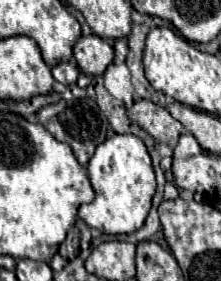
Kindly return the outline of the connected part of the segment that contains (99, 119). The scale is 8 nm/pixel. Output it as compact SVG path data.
M60 100L58 104L50 104L50 106L44 106L40 112L38 112L38 122L56 138L56 140L62 140L66 142L76 160L86 166L90 156L94 154L96 146L102 144L106 140L106 132L108 132L108 120L106 116L98 110L96 104L90 104L90 100L86 100L86 104L66 104L64 100Z

